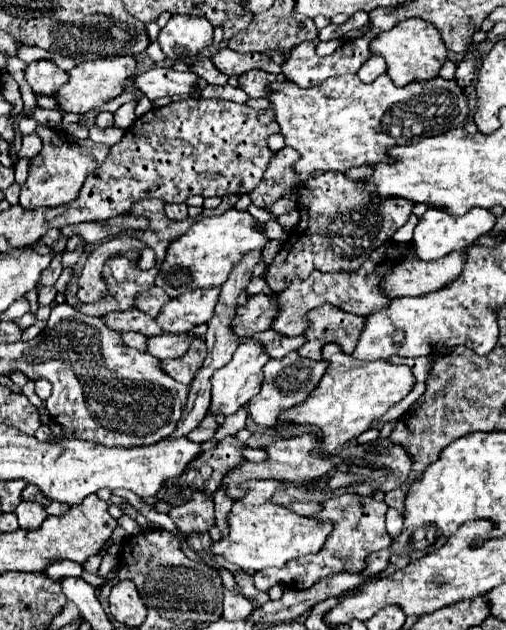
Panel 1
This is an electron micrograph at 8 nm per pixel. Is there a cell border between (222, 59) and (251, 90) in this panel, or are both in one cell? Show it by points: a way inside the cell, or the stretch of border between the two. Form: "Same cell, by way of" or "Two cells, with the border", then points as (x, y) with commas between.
Two cells, with the border (239, 76), (244, 75), (245, 73), (252, 71), (253, 69), (262, 69), (263, 71), (268, 71), (269, 73), (274, 74), (279, 74), (282, 72)

